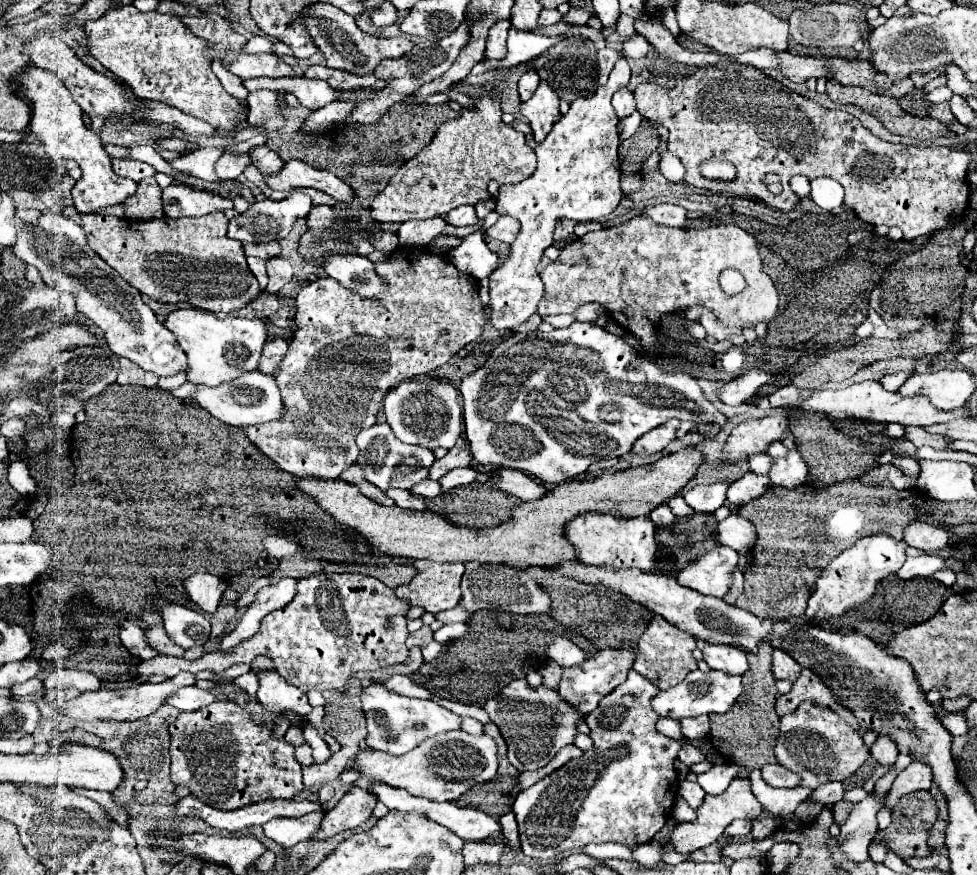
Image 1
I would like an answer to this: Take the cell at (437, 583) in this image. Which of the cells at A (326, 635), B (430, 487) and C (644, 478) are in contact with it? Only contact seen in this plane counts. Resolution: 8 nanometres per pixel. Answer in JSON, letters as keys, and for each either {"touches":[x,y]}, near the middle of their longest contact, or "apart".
{"A":{"touches":[402,597]},"B":"apart","C":{"touches":[438,561]}}

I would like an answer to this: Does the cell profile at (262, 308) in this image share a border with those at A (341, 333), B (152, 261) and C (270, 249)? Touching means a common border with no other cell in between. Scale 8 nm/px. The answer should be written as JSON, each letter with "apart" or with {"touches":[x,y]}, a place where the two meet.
{"A":"apart","B":{"touches":[247,303]},"C":"apart"}

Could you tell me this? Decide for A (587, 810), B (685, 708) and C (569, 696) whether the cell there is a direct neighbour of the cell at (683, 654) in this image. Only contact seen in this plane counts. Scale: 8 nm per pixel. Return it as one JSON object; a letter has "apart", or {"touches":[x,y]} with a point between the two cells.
{"A":{"touches":[646,678]},"B":{"touches":[679,681]},"C":{"touches":[636,657]}}

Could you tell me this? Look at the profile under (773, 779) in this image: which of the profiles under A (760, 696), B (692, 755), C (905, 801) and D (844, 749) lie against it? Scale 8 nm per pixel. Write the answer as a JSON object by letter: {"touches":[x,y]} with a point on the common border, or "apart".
{"A":{"touches":[768,763]},"B":"apart","C":"apart","D":{"touches":[790,771]}}

